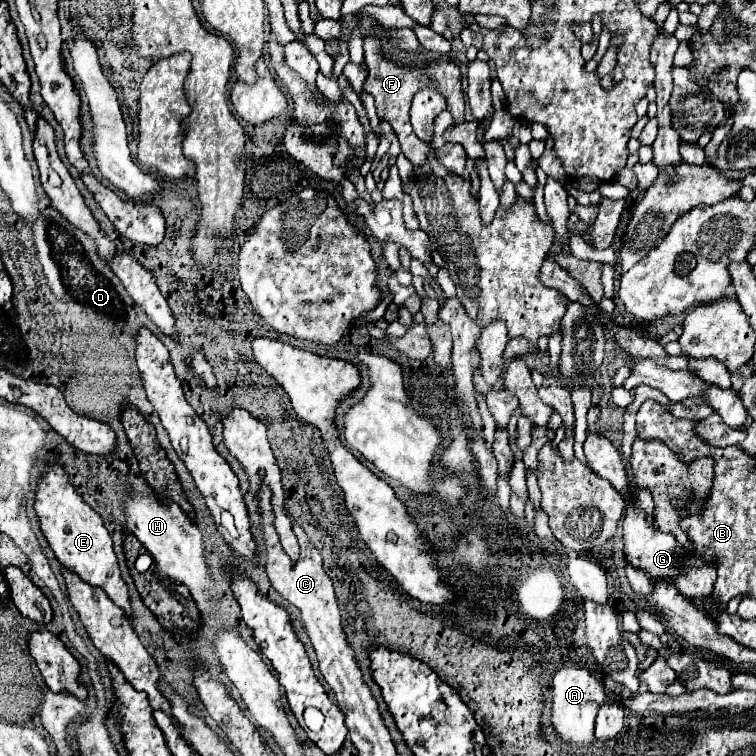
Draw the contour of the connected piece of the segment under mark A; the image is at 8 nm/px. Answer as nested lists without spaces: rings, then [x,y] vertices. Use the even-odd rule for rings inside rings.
[[[563,666],[557,670],[553,678],[553,726],[555,732],[563,740],[581,738],[585,740],[585,746],[591,746],[595,742],[595,716],[597,708],[605,702],[615,702],[615,694],[607,690],[595,676],[591,676],[585,668],[569,668]]]

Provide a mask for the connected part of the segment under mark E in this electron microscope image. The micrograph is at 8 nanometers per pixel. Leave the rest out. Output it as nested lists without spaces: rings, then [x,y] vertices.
[[[49,464],[37,482],[35,490],[35,514],[39,518],[39,526],[43,536],[47,538],[51,550],[55,552],[57,560],[81,576],[81,580],[103,588],[103,592],[117,604],[123,606],[129,614],[129,592],[125,588],[125,582],[119,574],[117,558],[113,552],[111,536],[107,534],[103,520],[89,504],[83,502],[83,498],[77,494],[75,486],[71,484],[67,472],[63,466]]]

